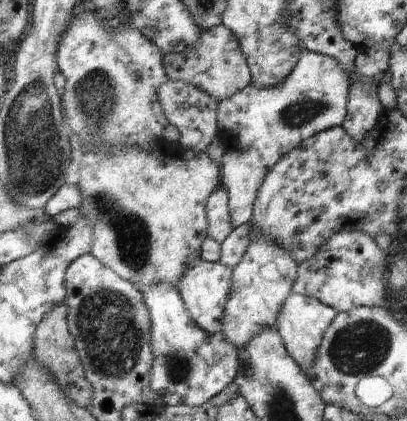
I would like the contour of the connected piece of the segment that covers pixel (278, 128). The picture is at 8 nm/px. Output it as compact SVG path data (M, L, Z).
M303 49L303 57L300 58L285 85L281 84L270 89L248 86L230 99L219 103L218 129L220 129L220 133L226 133L228 137L236 137L232 147L226 148L221 161L222 187L229 193L232 225L235 228L252 223L259 191L262 189L263 183L267 181L269 171L280 160L286 158L295 147L306 142L307 139L343 125L348 117L347 107L350 92L350 73L339 62L329 55Z

